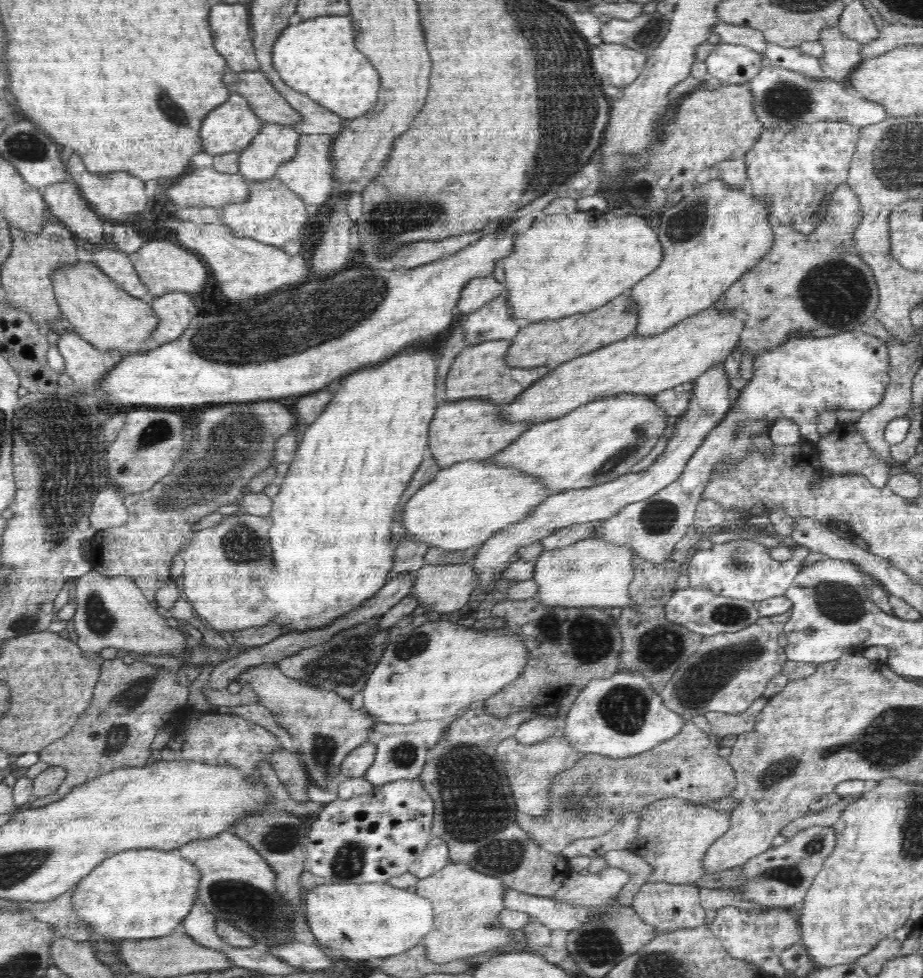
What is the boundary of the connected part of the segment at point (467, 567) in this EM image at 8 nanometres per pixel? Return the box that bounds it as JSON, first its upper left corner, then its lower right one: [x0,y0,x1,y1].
[411,562,477,613]

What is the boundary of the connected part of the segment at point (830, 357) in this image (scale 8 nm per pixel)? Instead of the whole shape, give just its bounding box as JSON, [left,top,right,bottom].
[589,330,888,563]

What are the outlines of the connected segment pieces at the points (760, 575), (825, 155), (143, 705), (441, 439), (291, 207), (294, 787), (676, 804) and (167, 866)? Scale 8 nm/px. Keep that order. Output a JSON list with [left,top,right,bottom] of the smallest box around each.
[[684,538,810,603],[743,120,859,236],[22,657,189,808],[427,399,532,469],[222,177,316,248],[270,748,311,802],[630,798,731,885],[71,849,200,942]]

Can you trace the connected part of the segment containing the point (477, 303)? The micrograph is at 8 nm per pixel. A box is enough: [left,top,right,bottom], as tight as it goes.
[455,277,505,315]

